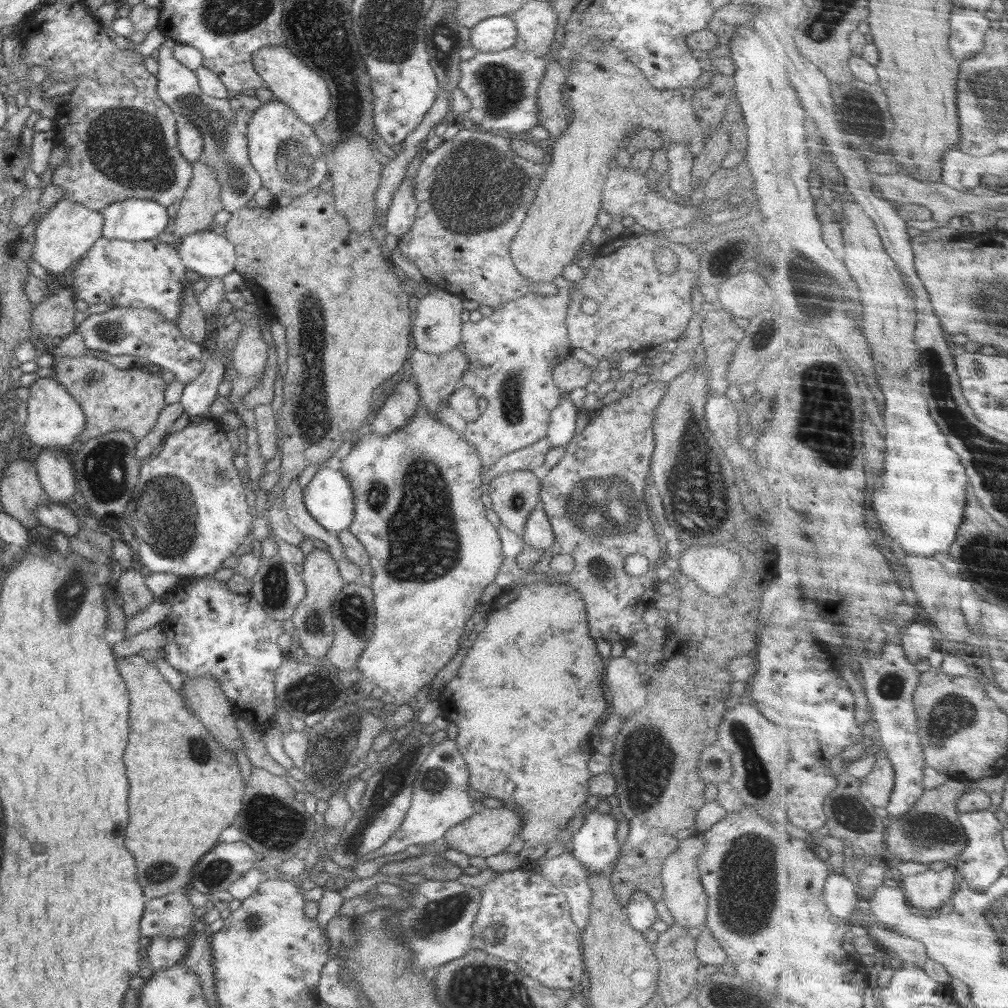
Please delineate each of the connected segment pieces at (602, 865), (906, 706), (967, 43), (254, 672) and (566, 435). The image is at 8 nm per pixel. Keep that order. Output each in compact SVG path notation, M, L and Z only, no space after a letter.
M592 810L583 815L582 826L573 834L569 851L585 868L588 875L605 875L614 860L620 856L620 843L616 840L619 817Z
M903 632L894 637L888 636L888 644L878 658L870 656L860 658L861 668L865 674L866 694L878 724L878 736L897 770L895 791L891 803L886 807L890 819L899 819L909 813L928 789L925 783L926 753L919 733L921 724L918 722L915 704L915 694L923 672L908 660L903 638Z
M954 8L952 26L956 36L952 36L952 48L960 62L978 55L986 46L986 33L992 28L990 24L990 18L982 12Z
M210 578L176 582L165 597L171 604L171 613L159 627L166 636L166 644L162 649L168 664L189 679L212 675L232 705L235 716L251 724L254 730L262 733L269 728L280 727L275 718L275 672L287 660L286 652L278 646L278 638L283 634L283 621L268 616L250 594L234 594L226 582Z
M561 392L559 403L551 410L547 436L551 448L566 446L575 435L577 411L569 393Z

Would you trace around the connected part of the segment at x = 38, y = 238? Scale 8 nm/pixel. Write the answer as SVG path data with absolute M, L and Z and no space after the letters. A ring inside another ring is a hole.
M58 199L48 210L48 214L38 221L31 257L53 276L62 275L92 248L102 237L104 217L99 211L86 208L70 199Z

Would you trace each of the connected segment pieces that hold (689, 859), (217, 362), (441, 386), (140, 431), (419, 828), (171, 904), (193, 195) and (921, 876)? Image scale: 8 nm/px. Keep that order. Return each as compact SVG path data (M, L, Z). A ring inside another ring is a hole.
M698 833L685 838L680 842L680 850L674 850L663 860L661 879L663 880L664 894L668 910L672 918L682 928L696 928L704 925L707 919L707 894L700 882L698 859L703 856L705 840Z
M212 351L205 363L204 372L184 386L180 403L193 423L211 418L210 406L218 394L218 386L223 380L226 364L220 353Z
M457 347L439 355L412 348L409 349L409 354L408 358L412 366L410 380L417 386L422 406L437 418L440 404L444 402L444 398L449 397L452 392L462 386L462 375L468 369L467 358Z
M53 355L52 369L56 379L78 401L86 417L84 430L73 449L77 451L88 440L107 432L127 430L134 440L142 440L156 425L165 403L167 383L157 375L140 371L137 367L119 370L108 361L95 356L61 357Z
M447 738L434 745L414 779L411 807L400 828L394 831L382 848L376 850L376 856L402 853L412 845L428 846L440 840L449 828L470 818L475 813L472 807L474 800L468 795L470 786L468 765L457 749L455 740Z
M180 890L160 898L146 899L144 914L139 924L141 936L184 938L197 920L194 915L196 908L186 895L186 890Z
M202 158L193 164L193 177L186 194L179 200L176 230L174 235L182 237L205 231L214 223L215 215L224 209L220 198L221 184L215 170L202 163Z
M952 864L941 871L928 869L905 877L904 891L913 908L940 908L958 891L958 870Z

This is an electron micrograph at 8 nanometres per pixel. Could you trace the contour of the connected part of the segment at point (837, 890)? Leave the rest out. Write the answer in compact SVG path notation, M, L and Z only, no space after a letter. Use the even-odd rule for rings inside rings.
M834 869L830 875L825 896L831 911L843 919L853 918L864 907L856 895L854 882L840 869Z

